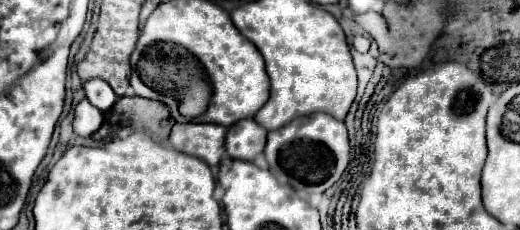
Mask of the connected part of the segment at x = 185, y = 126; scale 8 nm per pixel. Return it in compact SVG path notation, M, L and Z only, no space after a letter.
M180 122L174 124L168 142L190 156L204 160L208 166L216 166L222 160L226 126L220 124L198 124L198 122Z

